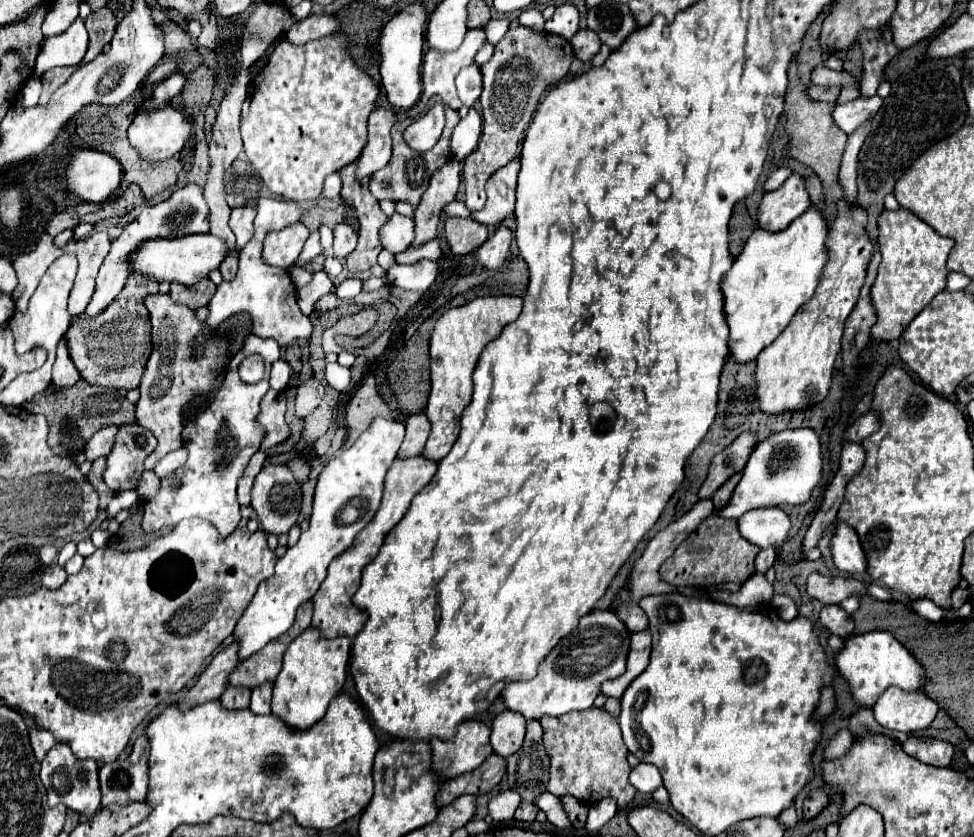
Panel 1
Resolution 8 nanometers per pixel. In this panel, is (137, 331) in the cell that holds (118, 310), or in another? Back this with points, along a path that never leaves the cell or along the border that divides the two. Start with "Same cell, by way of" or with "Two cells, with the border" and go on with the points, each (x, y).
Same cell, by way of (133, 320)

